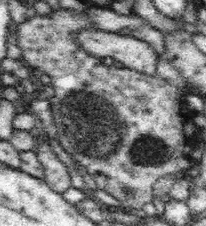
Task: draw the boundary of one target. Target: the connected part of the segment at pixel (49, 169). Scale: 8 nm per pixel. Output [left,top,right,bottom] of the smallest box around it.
[35,129,72,193]

